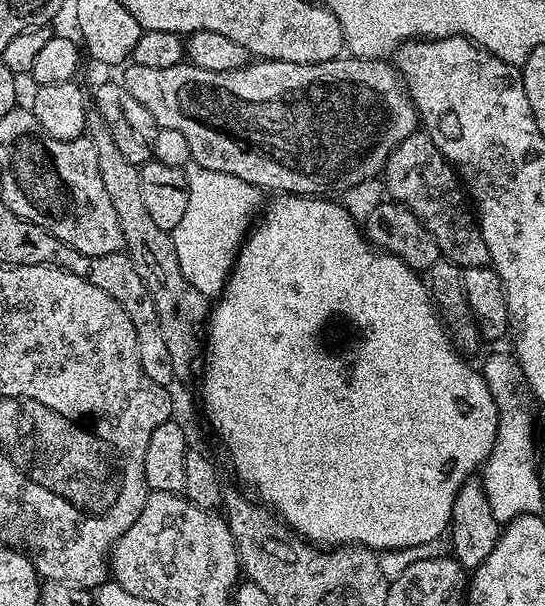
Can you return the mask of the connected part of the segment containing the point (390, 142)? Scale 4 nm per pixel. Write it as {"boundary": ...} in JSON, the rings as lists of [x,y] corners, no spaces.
{"boundary":[[[344,55],[312,65],[255,59],[237,71],[205,71],[190,63],[160,69],[132,64],[130,68],[122,70],[121,84],[153,115],[159,128],[185,135],[194,164],[245,179],[261,191],[272,189],[275,195],[339,195],[355,185],[374,182],[392,151],[420,124],[399,70],[387,59]]]}

